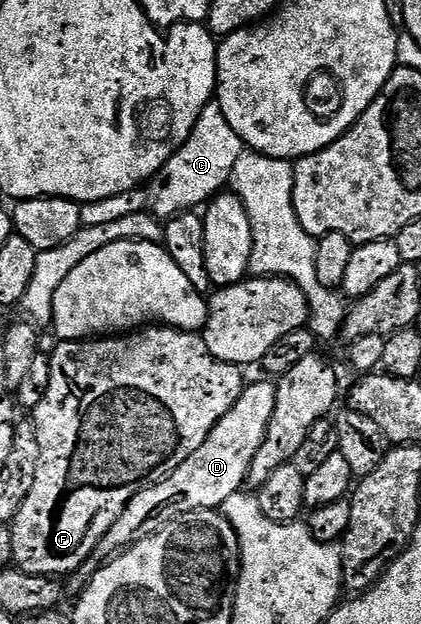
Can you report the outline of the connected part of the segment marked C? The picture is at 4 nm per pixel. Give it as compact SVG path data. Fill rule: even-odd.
M213 100L201 112L185 145L163 165L163 169L151 179L146 188L131 190L128 194L118 194L100 202L82 203L79 211L83 225L113 224L113 220L121 220L121 216L143 214L150 206L160 220L194 211L210 202L230 183L233 164L237 164L237 160L244 153L243 139L229 124L229 120L225 120L225 112L221 112L218 101Z

